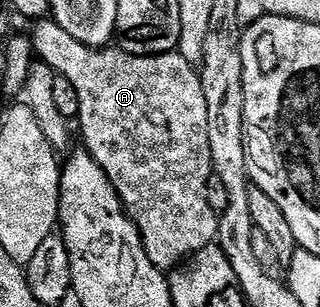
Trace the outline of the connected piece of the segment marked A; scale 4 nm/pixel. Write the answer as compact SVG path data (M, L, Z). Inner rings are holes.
M51 18L34 20L28 27L27 35L33 42L33 51L39 57L40 63L51 66L58 77L65 79L66 76L69 79L69 84L77 95L77 120L81 123L81 140L85 143L82 144L84 151L89 152L95 162L99 162L103 174L107 174L111 186L115 186L121 205L125 207L126 214L132 218L133 225L139 230L141 241L147 250L147 258L151 258L151 262L159 269L173 270L208 244L214 243L217 239L219 216L216 211L213 213L213 204L209 201L209 180L211 184L213 159L211 158L211 142L207 138L207 98L203 98L200 71L176 50L164 52L158 56L140 56L125 52L119 46L89 48L83 42L71 38L71 34L67 34L67 30L60 28Z

